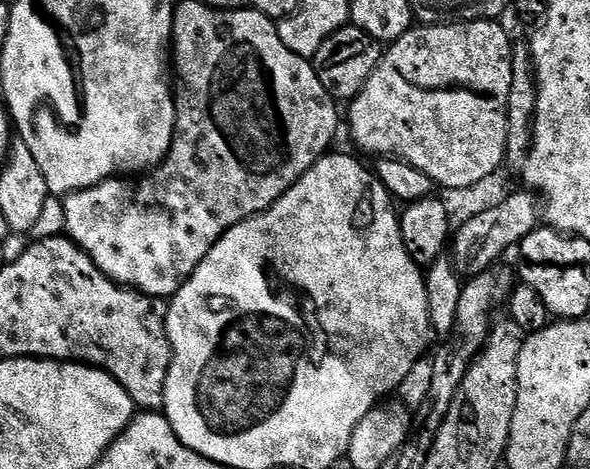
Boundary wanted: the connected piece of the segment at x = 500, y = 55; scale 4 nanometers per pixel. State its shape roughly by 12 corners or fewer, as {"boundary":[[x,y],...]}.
{"boundary":[[412,26],[351,136],[440,189],[502,169],[513,43]]}

